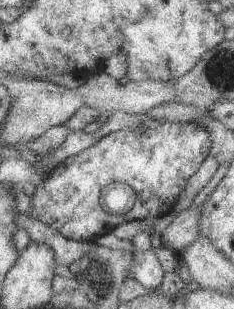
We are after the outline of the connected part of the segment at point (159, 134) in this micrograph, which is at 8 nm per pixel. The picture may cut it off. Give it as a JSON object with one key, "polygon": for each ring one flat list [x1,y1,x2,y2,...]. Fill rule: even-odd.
{"polygon":[[163,122,157,129,122,128,109,133,99,143,95,143,81,153,65,159,43,177,43,181,35,186,35,191,30,197,31,203,27,215,35,221,53,227,63,237,75,242,93,241,113,232,117,225,129,221,143,221,168,215,175,210,177,197,185,189,189,177,195,175,195,171,201,167,205,157,209,156,209,149,211,149,209,133,194,122],[114,182,128,184,136,192,137,202,131,207,131,211,127,211,124,215,110,215,107,211,103,211,100,205,101,189]]}

